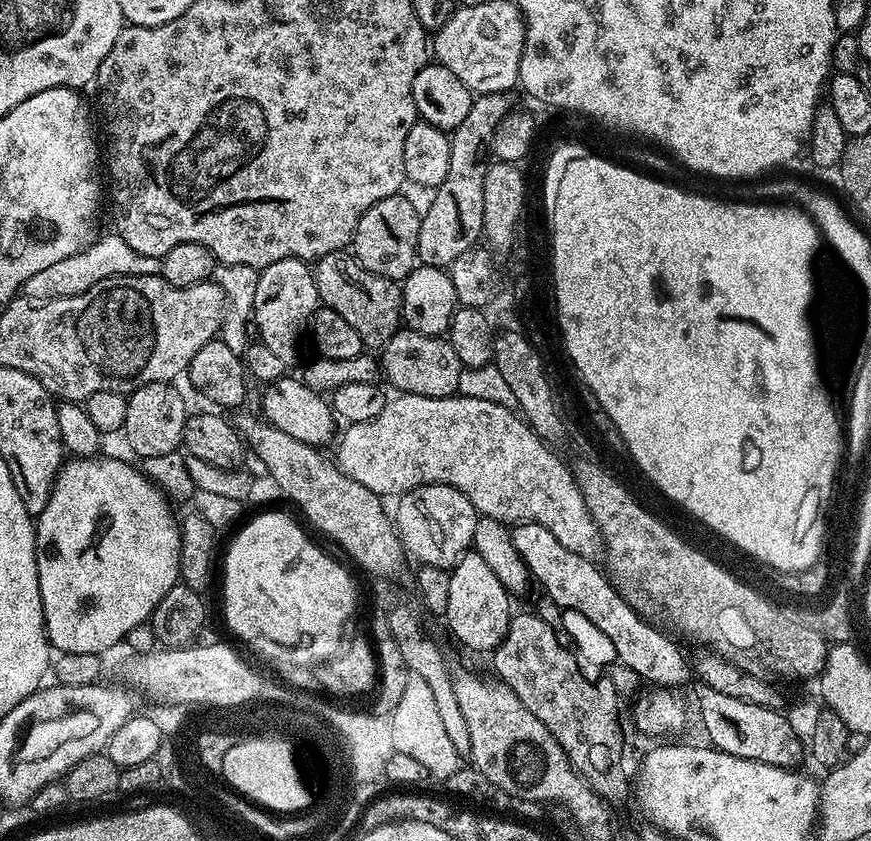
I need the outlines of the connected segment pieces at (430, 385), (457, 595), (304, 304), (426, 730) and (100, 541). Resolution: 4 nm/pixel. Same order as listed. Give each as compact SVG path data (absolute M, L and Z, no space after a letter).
M404 326L388 339L381 352L384 353L379 353L378 359L383 379L385 381L388 379L396 387L397 393L426 398L446 398L461 391L462 365L458 354L454 354L447 339L427 336Z
M473 550L465 552L458 563L452 565L448 577L450 595L443 619L448 620L448 628L452 631L453 638L458 643L465 644L472 652L495 652L514 615L514 607L508 601L509 591L504 588L494 571L490 570L481 554Z
M282 258L282 262L274 262L266 266L260 273L258 288L254 290L252 308L256 312L256 326L254 328L260 331L258 336L259 343L270 346L273 354L278 354L286 362L292 362L296 356L296 351L300 348L300 339L305 339L309 331L312 318L316 314L316 309L320 304L320 295L316 285L315 271L310 267L309 261L299 260L298 258Z
M409 675L406 690L391 714L393 721L389 723L389 737L392 739L394 752L410 754L410 758L415 758L421 763L429 777L437 776L440 782L447 782L450 774L454 774L462 767L462 757L458 754L458 750L454 750L450 737L442 727L434 703L434 693L425 679Z
M97 454L72 458L61 468L56 476L56 484L52 487L50 498L40 516L35 517L36 525L36 561L38 562L38 586L42 590L42 610L44 625L48 631L48 642L59 653L70 654L106 654L117 643L124 641L126 634L134 630L134 626L145 623L151 617L152 611L166 598L166 594L180 580L179 550L180 524L178 516L172 513L173 505L168 496L155 486L140 471L135 463L127 464L124 460L115 460L112 456Z

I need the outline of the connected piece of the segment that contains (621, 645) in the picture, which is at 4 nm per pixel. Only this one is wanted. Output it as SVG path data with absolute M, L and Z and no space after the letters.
M518 524L511 529L512 542L516 547L518 554L523 558L525 566L528 568L529 577L533 581L536 580L541 584L543 595L550 597L562 609L578 610L579 613L586 615L590 621L598 625L603 634L614 642L614 648L617 650L616 659L621 664L625 664L630 670L634 670L634 674L640 676L641 681L650 683L660 690L680 690L680 687L687 682L688 676L693 675L694 668L684 657L684 652L663 632L660 628L655 628L648 620L643 620L636 613L637 609L629 604L625 597L613 586L611 580L603 571L600 572L595 567L593 561L582 558L578 554L574 554L574 550L566 550L566 546L562 546L562 542L558 542L558 538L554 538L554 534L550 534L550 530L546 530L546 526L538 526L537 524Z

